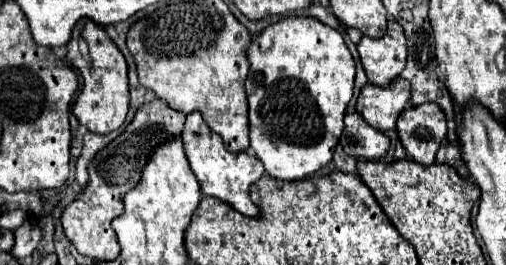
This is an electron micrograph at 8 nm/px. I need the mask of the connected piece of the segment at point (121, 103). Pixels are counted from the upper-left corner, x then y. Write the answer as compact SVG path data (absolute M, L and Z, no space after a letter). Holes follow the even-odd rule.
M82 19L72 31L72 39L68 41L66 63L76 67L82 77L82 85L76 101L72 103L74 117L86 125L92 133L110 133L118 129L128 113L128 75L126 75L126 59L116 47L116 43L108 37L108 33L96 25L92 19ZM84 39L88 43L88 55L80 55L78 43Z

